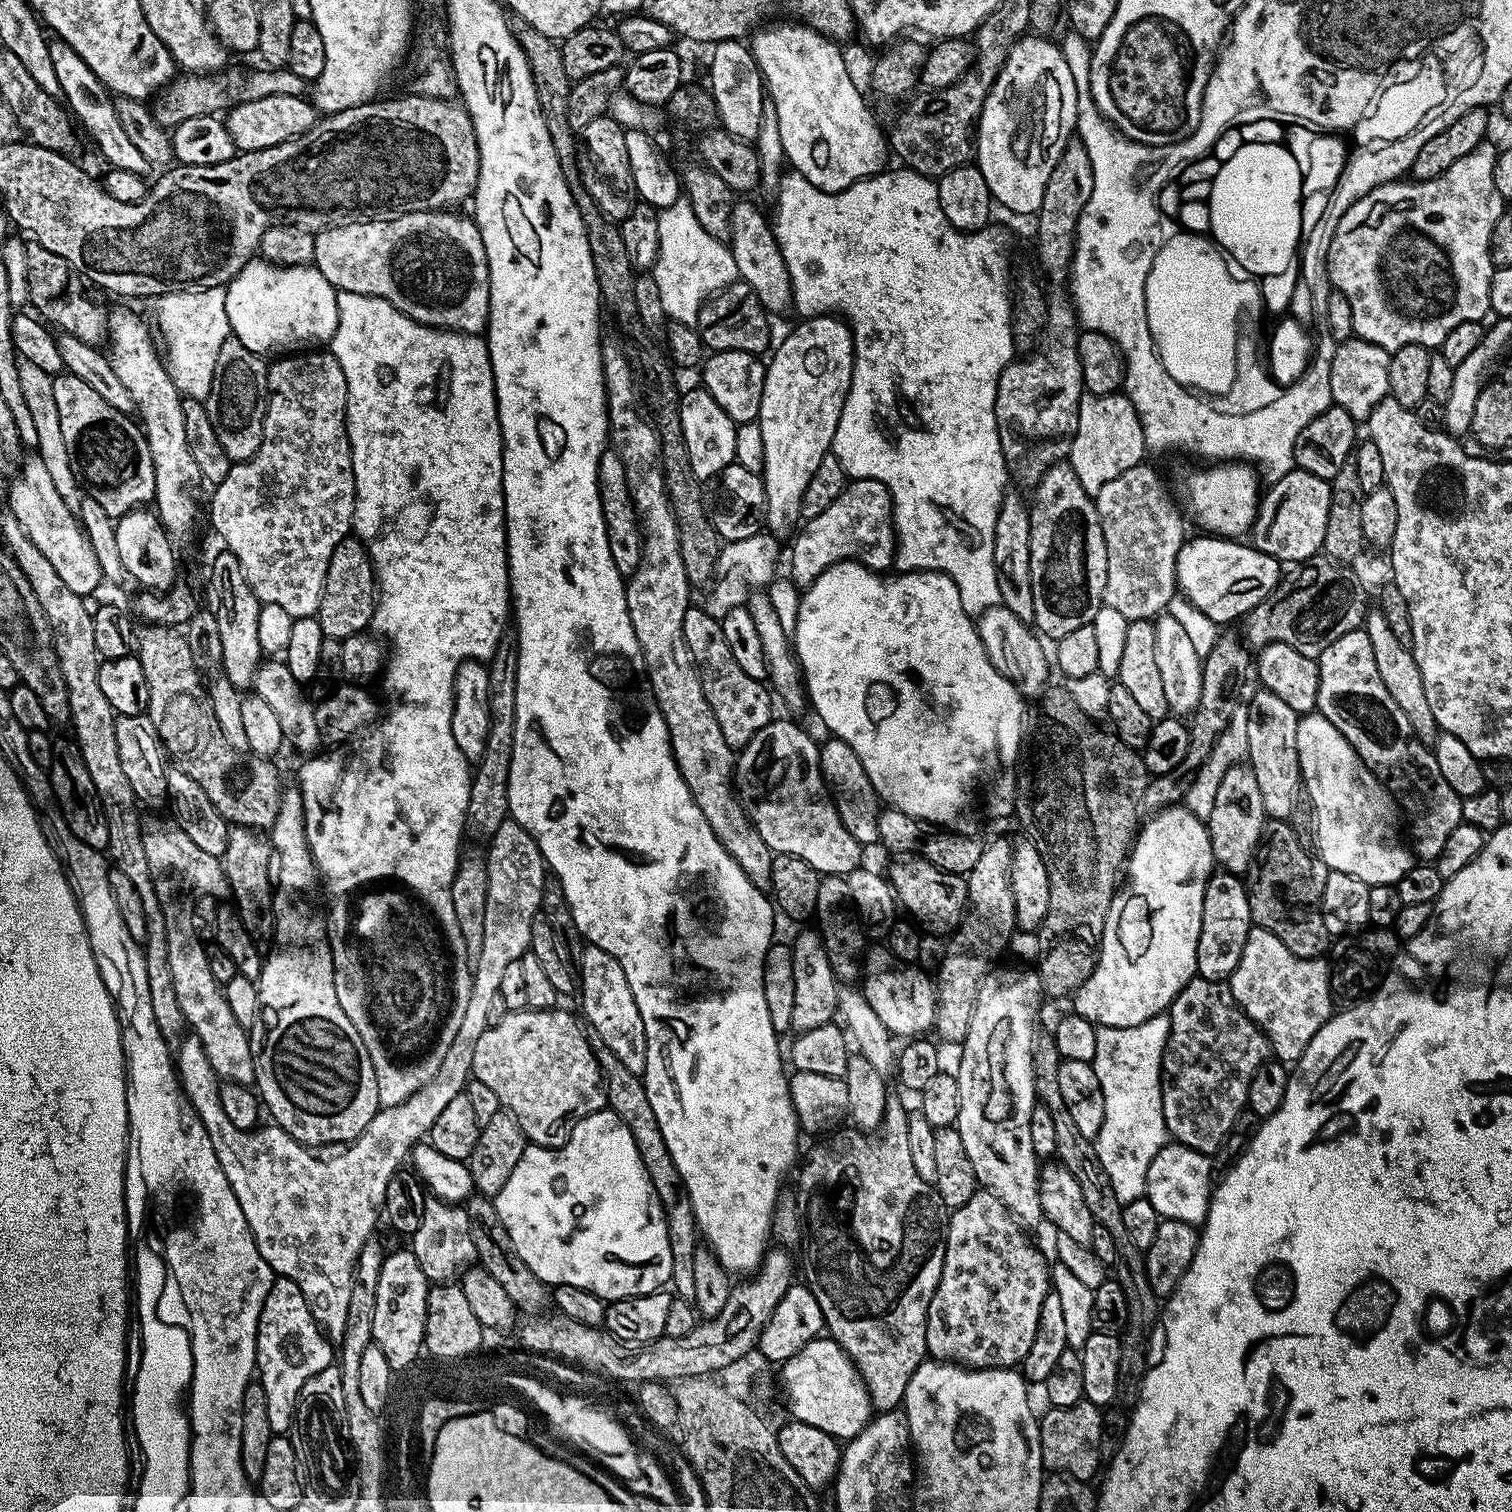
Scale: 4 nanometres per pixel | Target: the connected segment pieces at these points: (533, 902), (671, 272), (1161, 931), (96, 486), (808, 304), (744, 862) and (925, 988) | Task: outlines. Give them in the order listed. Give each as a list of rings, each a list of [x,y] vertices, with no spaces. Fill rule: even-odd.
[[[507,819],[498,826],[498,830],[490,838],[492,849],[486,852],[488,862],[488,889],[486,890],[486,922],[482,930],[482,954],[474,961],[470,1003],[466,1006],[466,1014],[462,1017],[462,1026],[454,1042],[450,1042],[450,1050],[446,1050],[446,1058],[442,1066],[438,1066],[438,1074],[431,1084],[422,1090],[405,1095],[401,1104],[381,1107],[380,1111],[370,1118],[370,1126],[362,1130],[362,1134],[347,1145],[337,1156],[329,1160],[318,1160],[311,1147],[299,1144],[294,1137],[286,1134],[286,1130],[275,1126],[257,1127],[251,1132],[238,1130],[230,1123],[230,1118],[222,1111],[220,1101],[221,1079],[217,1076],[214,1066],[210,1066],[210,1058],[206,1058],[206,1046],[195,1034],[188,1034],[181,1039],[174,1052],[174,1067],[185,1101],[192,1103],[196,1116],[200,1119],[199,1127],[210,1138],[210,1146],[214,1146],[214,1154],[218,1154],[218,1162],[222,1166],[222,1174],[226,1174],[226,1182],[230,1182],[230,1190],[234,1190],[234,1198],[238,1198],[238,1206],[242,1206],[242,1214],[246,1214],[246,1222],[254,1234],[254,1242],[272,1267],[277,1277],[293,1280],[302,1290],[308,1303],[308,1309],[320,1326],[320,1331],[328,1337],[333,1345],[344,1341],[346,1330],[346,1314],[350,1310],[350,1286],[352,1271],[356,1268],[356,1259],[362,1246],[373,1239],[376,1223],[381,1223],[386,1186],[390,1186],[390,1178],[401,1171],[400,1164],[409,1159],[410,1153],[417,1144],[427,1137],[429,1130],[438,1119],[438,1114],[446,1110],[446,1105],[458,1098],[468,1087],[472,1076],[474,1062],[474,1046],[478,1046],[478,1038],[488,1028],[486,1014],[489,1013],[490,1002],[494,994],[500,993],[502,977],[510,962],[520,960],[530,948],[532,919],[540,912],[540,903],[544,897],[546,883],[546,865],[544,855],[538,850],[534,838],[514,819]]]
[[[687,198],[659,209],[656,221],[660,245],[650,274],[658,282],[662,306],[669,320],[695,325],[700,307],[737,279],[736,263],[725,241],[710,238],[710,234],[698,226],[698,218],[694,218],[694,210]]]
[[[1183,806],[1161,808],[1153,816],[1156,817],[1148,825],[1145,823],[1139,829],[1138,835],[1130,849],[1130,855],[1126,861],[1128,888],[1121,887],[1117,891],[1116,897],[1112,899],[1112,905],[1104,923],[1104,933],[1100,936],[1098,959],[1094,970],[1090,974],[1088,981],[1082,987],[1076,989],[1074,993],[1074,1001],[1076,1000],[1075,1015],[1086,1018],[1090,1023],[1102,1028],[1129,1028],[1130,1026],[1138,1026],[1150,1018],[1161,1015],[1175,1000],[1176,995],[1187,986],[1189,980],[1196,976],[1196,951],[1198,950],[1198,938],[1202,930],[1202,898],[1206,890],[1206,881],[1208,881],[1209,876],[1214,871],[1208,826],[1205,821],[1195,816],[1189,808]]]
[[[60,374],[53,379],[52,385],[54,403],[58,405],[58,422],[62,422],[62,438],[87,499],[89,496],[111,518],[119,518],[135,508],[145,507],[155,497],[156,491],[154,458],[150,458],[150,446],[143,427],[129,413],[114,410],[114,406],[104,401],[89,384],[82,382],[82,378]]]
[[[900,166],[897,172],[891,172],[891,170],[878,172],[876,175],[868,177],[867,180],[859,180],[856,184],[851,184],[851,186],[841,192],[818,190],[818,186],[806,182],[806,178],[802,173],[795,170],[789,171],[789,173],[789,176],[787,173],[780,177],[778,197],[780,196],[781,202],[784,203],[784,236],[782,232],[782,247],[784,249],[784,261],[788,267],[790,282],[792,283],[792,299],[795,311],[800,311],[799,315],[804,318],[822,316],[828,313],[839,314],[852,330],[854,370],[852,371],[852,381],[850,382],[848,397],[842,406],[842,418],[838,418],[838,426],[832,439],[831,455],[838,458],[838,462],[844,467],[844,471],[849,477],[857,480],[877,480],[887,486],[888,493],[892,495],[892,520],[896,524],[895,567],[900,572],[944,572],[958,586],[960,597],[962,598],[962,606],[968,611],[968,615],[973,618],[979,617],[981,612],[1000,603],[998,578],[996,577],[996,567],[994,566],[994,528],[1000,504],[1004,501],[1005,491],[1010,484],[1008,469],[1004,466],[1004,455],[1002,454],[1002,446],[1000,445],[998,426],[996,425],[996,391],[998,390],[998,382],[1000,381],[1002,370],[1006,365],[1011,364],[1014,359],[1014,349],[1012,347],[1012,297],[1010,295],[1010,280],[1008,284],[1008,256],[1004,253],[1008,248],[1008,236],[1002,229],[995,228],[995,226],[979,228],[977,232],[959,232],[948,221],[946,214],[942,210],[940,199],[938,198],[938,190],[936,189],[937,181],[933,177],[918,174],[914,169],[907,166]]]
[[[608,343],[603,349],[610,444],[628,467],[626,478],[632,490],[632,507],[642,521],[640,564],[627,581],[624,597],[642,650],[644,672],[668,727],[680,777],[686,782],[694,802],[698,802],[702,814],[706,814],[706,822],[710,822],[710,830],[714,830],[718,842],[722,842],[738,866],[742,866],[746,878],[750,878],[756,888],[768,890],[772,886],[770,870],[774,853],[762,842],[762,836],[740,804],[734,787],[734,749],[722,738],[722,730],[718,730],[718,718],[714,718],[714,710],[710,710],[710,702],[706,702],[706,694],[702,694],[702,682],[686,646],[686,634],[682,634],[682,618],[686,618],[686,610],[690,607],[690,585],[686,566],[682,566],[678,526],[664,489],[664,474],[654,463],[654,458],[660,455],[660,435],[642,411],[642,396],[627,351]]]
[[[884,946],[873,952],[871,949],[864,957],[863,994],[893,1037],[920,1038],[933,1031],[936,1022],[936,989],[930,976],[918,969],[900,961]]]

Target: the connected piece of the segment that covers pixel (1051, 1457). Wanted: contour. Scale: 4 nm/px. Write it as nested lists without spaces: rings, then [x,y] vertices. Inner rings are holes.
[[[1081,1402],[1074,1406],[1065,1408],[1049,1407],[1048,1413],[1042,1416],[1039,1421],[1040,1426],[1040,1449],[1042,1450],[1042,1462],[1045,1469],[1052,1474],[1063,1474],[1073,1476],[1085,1482],[1091,1481],[1092,1475],[1100,1468],[1100,1427],[1104,1424],[1105,1413],[1097,1408],[1095,1404]]]

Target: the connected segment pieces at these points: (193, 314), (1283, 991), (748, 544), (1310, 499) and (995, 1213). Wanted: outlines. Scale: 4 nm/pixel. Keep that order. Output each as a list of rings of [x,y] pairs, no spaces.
[[[204,288],[200,292],[171,292],[165,296],[155,297],[154,304],[156,304],[156,320],[160,323],[160,332],[164,335],[165,346],[168,347],[168,356],[166,352],[166,367],[172,376],[174,386],[179,390],[181,397],[198,399],[203,402],[207,401],[212,379],[214,378],[214,362],[218,362],[218,350],[222,350],[222,342],[230,339],[230,329],[228,319],[226,318],[226,294],[224,293],[224,288]]]
[[[1255,926],[1250,930],[1246,946],[1242,946],[1242,958],[1238,958],[1238,966],[1230,978],[1230,987],[1239,1008],[1264,1031],[1271,1055],[1279,1063],[1295,1065],[1306,1046],[1310,1046],[1310,1038],[1334,1015],[1329,975],[1327,959],[1298,958],[1270,930]]]
[[[761,530],[755,536],[745,540],[733,540],[725,543],[720,550],[720,557],[716,563],[716,574],[712,578],[710,587],[707,589],[708,597],[702,600],[702,607],[708,611],[715,620],[723,620],[730,610],[743,608],[747,605],[750,595],[748,580],[744,576],[752,576],[752,588],[763,589],[777,579],[776,559],[780,556],[781,541],[775,535]]]
[[[1293,467],[1278,482],[1263,493],[1256,510],[1256,521],[1250,529],[1250,543],[1259,552],[1265,552],[1275,560],[1311,561],[1322,549],[1326,522],[1330,513],[1331,486],[1329,481],[1318,478],[1306,470]]]
[[[978,1190],[966,1202],[966,1206],[955,1209],[946,1224],[944,1237],[944,1261],[942,1274],[936,1287],[934,1298],[928,1304],[928,1321],[926,1322],[926,1346],[928,1356],[933,1360],[951,1362],[973,1370],[977,1368],[1006,1368],[1015,1369],[1025,1358],[1034,1342],[1034,1334],[1038,1330],[1038,1314],[1042,1310],[1042,1302],[1050,1291],[1050,1264],[1044,1261],[1044,1256],[1028,1241],[1029,1233],[1018,1223],[1016,1217],[1011,1216],[1007,1206],[992,1192]]]

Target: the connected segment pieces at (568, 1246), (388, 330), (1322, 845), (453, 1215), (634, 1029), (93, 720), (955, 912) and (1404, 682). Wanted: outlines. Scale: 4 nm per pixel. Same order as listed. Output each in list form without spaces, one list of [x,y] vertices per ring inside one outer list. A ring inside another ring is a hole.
[[[601,1110],[582,1118],[576,1123],[570,1138],[561,1148],[543,1148],[541,1144],[529,1143],[525,1147],[522,1158],[518,1158],[518,1166],[514,1166],[514,1174],[510,1174],[510,1182],[506,1182],[506,1186],[502,1186],[500,1193],[494,1197],[494,1203],[502,1225],[506,1226],[506,1230],[510,1234],[510,1242],[514,1246],[518,1258],[522,1258],[522,1262],[526,1262],[526,1266],[530,1266],[530,1270],[534,1270],[534,1274],[543,1284],[578,1286],[582,1290],[593,1292],[605,1302],[611,1302],[659,1292],[672,1279],[670,1238],[666,1238],[666,1218],[662,1206],[658,1202],[658,1194],[646,1174],[646,1166],[638,1154],[638,1146],[634,1146],[634,1138],[630,1138],[630,1130],[626,1130],[622,1118],[618,1118],[618,1114],[614,1114],[610,1110]]]
[[[337,291],[336,301],[338,302],[338,326],[336,333],[330,341],[330,351],[338,362],[338,366],[342,366],[342,374],[346,374],[346,386],[348,387],[348,441],[352,447],[352,469],[354,470],[354,478],[356,479],[356,505],[354,506],[354,518],[352,519],[352,532],[355,539],[364,545],[368,556],[372,560],[372,567],[376,573],[376,586],[379,589],[376,608],[372,612],[371,631],[377,637],[383,638],[392,648],[390,655],[386,660],[386,667],[382,673],[382,681],[384,680],[384,696],[392,705],[388,708],[388,713],[379,717],[378,723],[371,730],[365,731],[363,735],[355,741],[356,748],[352,748],[343,756],[340,750],[332,750],[329,756],[325,754],[316,754],[308,760],[300,768],[300,777],[298,783],[300,793],[302,794],[302,802],[304,803],[304,813],[306,814],[306,838],[308,839],[308,849],[312,852],[312,857],[316,863],[317,873],[328,883],[326,890],[329,897],[334,894],[343,894],[347,888],[359,886],[360,880],[368,880],[369,878],[379,878],[381,876],[389,876],[394,882],[404,884],[406,887],[415,886],[418,890],[420,898],[427,898],[432,904],[438,905],[444,911],[444,921],[448,920],[448,912],[454,910],[454,902],[452,901],[452,879],[456,873],[456,865],[460,862],[462,849],[460,849],[460,835],[465,835],[466,821],[468,819],[468,803],[470,802],[470,786],[472,785],[473,769],[470,762],[462,754],[462,750],[458,750],[458,746],[454,742],[454,730],[452,729],[452,715],[454,714],[454,690],[456,689],[456,672],[460,665],[465,664],[467,660],[479,660],[481,662],[491,661],[492,655],[498,650],[498,642],[506,634],[507,626],[510,624],[510,585],[508,583],[508,546],[506,543],[506,533],[504,530],[504,435],[500,432],[500,415],[496,409],[496,383],[494,382],[494,374],[492,373],[492,363],[490,362],[490,354],[488,353],[488,341],[483,335],[473,334],[470,332],[450,332],[446,328],[432,328],[428,324],[420,324],[416,320],[412,320],[406,314],[402,314],[393,304],[386,302],[382,298],[374,298],[366,294],[354,294],[353,292]],[[367,784],[372,784],[372,797],[368,800]]]
[[[1319,710],[1300,716],[1298,762],[1307,803],[1316,815],[1318,858],[1333,872],[1350,874],[1370,886],[1395,884],[1414,863],[1414,853],[1402,832],[1402,813],[1392,792],[1342,738],[1338,726]]]
[[[425,1199],[422,1222],[410,1237],[410,1250],[414,1258],[418,1258],[418,1266],[422,1266],[422,1274],[428,1279],[429,1285],[459,1281],[477,1263],[476,1247],[466,1208],[455,1208],[448,1200]]]
[[[585,947],[582,954],[582,970],[578,973],[578,997],[584,1003],[587,1027],[610,1046],[612,1053],[630,1070],[630,1074],[643,1077],[646,1070],[646,1042],[644,1023],[638,1014],[638,1002],[630,994],[630,982],[626,982],[626,970],[618,966],[618,958],[606,954],[601,948]]]
[[[11,518],[5,520],[4,540],[8,543],[7,551],[22,570],[22,574],[26,574],[26,582],[30,582],[34,598],[38,598],[42,614],[46,614],[52,624],[52,641],[70,698],[70,728],[76,731],[75,743],[80,749],[80,757],[86,762],[86,770],[90,770],[94,790],[100,799],[100,809],[104,811],[104,821],[110,830],[107,855],[111,863],[118,870],[122,870],[126,878],[130,878],[130,883],[138,889],[138,898],[142,898],[142,910],[146,914],[146,942],[142,946],[144,959],[152,966],[167,965],[166,922],[162,906],[158,906],[158,894],[154,890],[150,862],[146,862],[146,846],[142,846],[141,809],[138,807],[134,790],[130,790],[126,773],[122,771],[122,762],[118,759],[118,738],[114,738],[117,714],[110,702],[106,702],[102,686],[98,686],[98,670],[102,657],[94,646],[94,622],[90,613],[85,611],[83,597],[74,594],[74,590],[70,590],[70,586],[62,582],[62,577],[54,571],[54,566],[46,558],[46,554],[42,554],[42,550],[38,550],[38,546],[30,542],[20,523]]]
[[[904,858],[886,872],[899,905],[925,933],[947,937],[960,927],[968,910],[968,882],[965,877],[950,874],[919,858]],[[928,931],[928,932],[927,932]]]
[[[1372,610],[1365,615],[1363,632],[1370,638],[1370,646],[1374,649],[1374,662],[1378,665],[1378,674],[1382,674],[1382,683],[1390,690],[1390,698],[1398,702],[1402,714],[1410,718],[1412,733],[1424,744],[1432,746],[1436,743],[1438,729],[1434,710],[1430,710],[1430,701],[1426,699],[1426,686],[1422,686],[1422,670],[1418,670],[1418,662],[1414,662],[1411,647],[1402,642],[1390,630],[1390,622],[1379,610]]]

